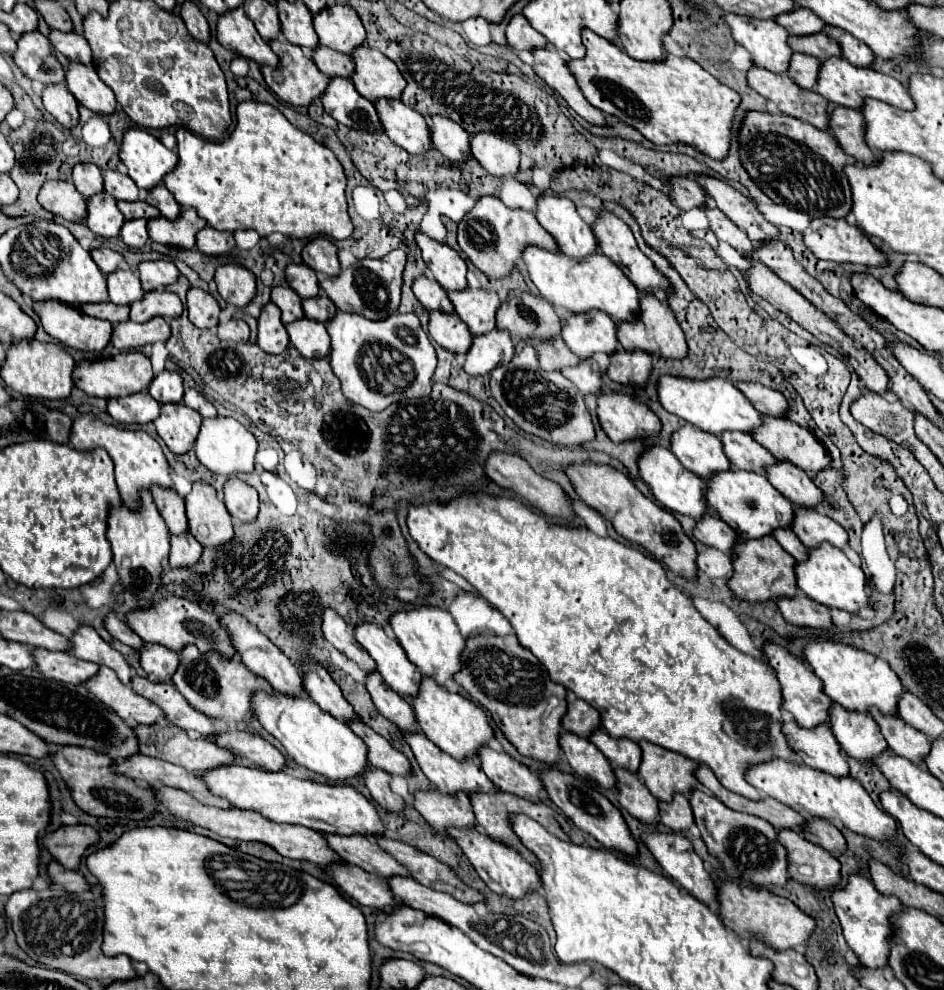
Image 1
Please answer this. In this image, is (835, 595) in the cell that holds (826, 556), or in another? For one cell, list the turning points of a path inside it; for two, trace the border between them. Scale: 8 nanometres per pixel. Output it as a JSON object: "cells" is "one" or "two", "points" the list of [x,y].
{"cells":"one","points":[[829,575]]}

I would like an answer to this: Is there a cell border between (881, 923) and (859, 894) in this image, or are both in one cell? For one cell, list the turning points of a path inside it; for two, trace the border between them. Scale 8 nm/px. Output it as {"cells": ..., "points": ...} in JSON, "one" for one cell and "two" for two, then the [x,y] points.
{"cells":"one","points":[[868,907]]}

